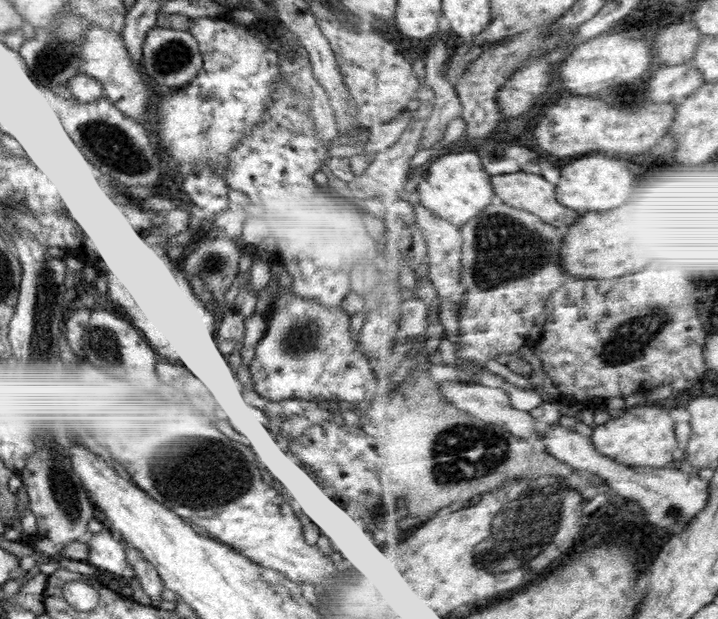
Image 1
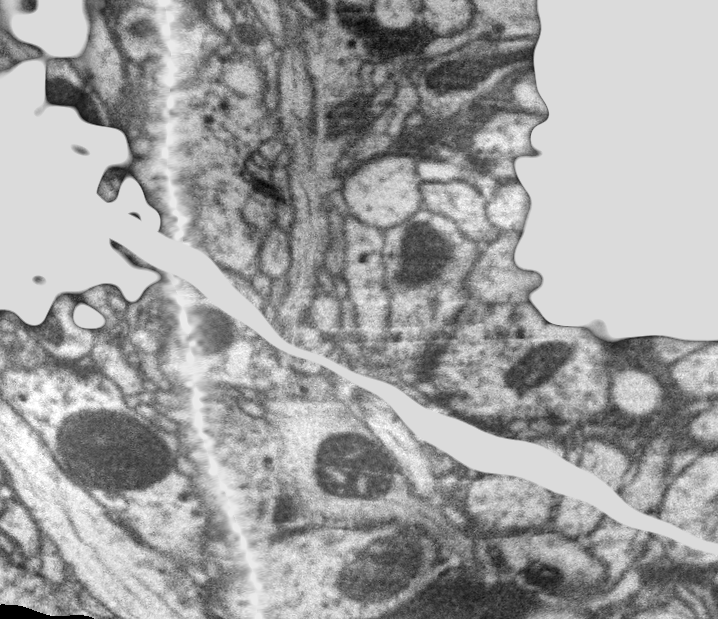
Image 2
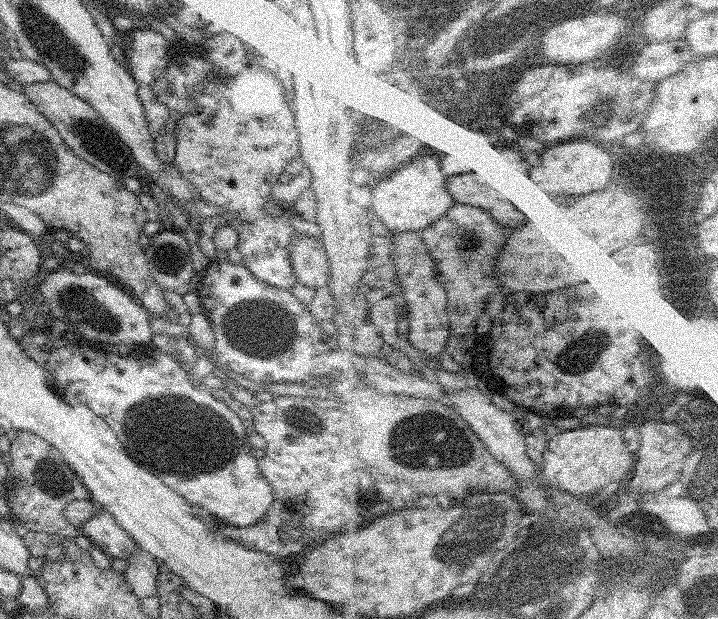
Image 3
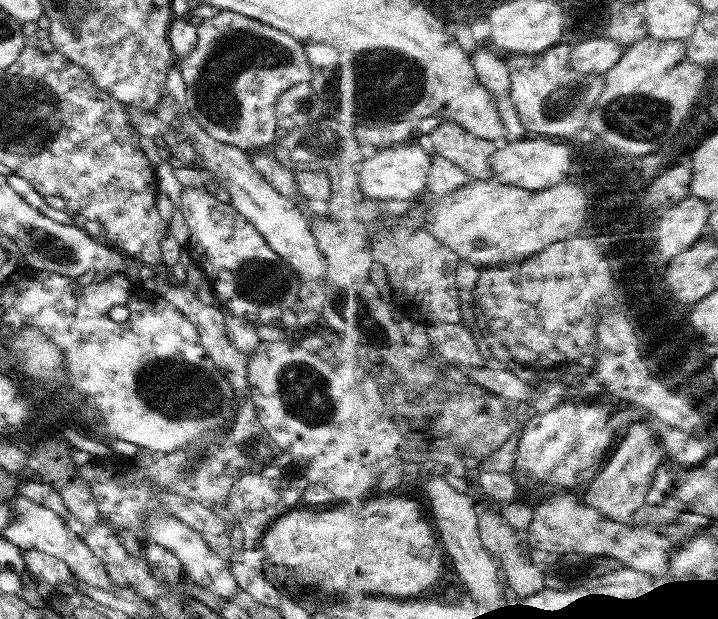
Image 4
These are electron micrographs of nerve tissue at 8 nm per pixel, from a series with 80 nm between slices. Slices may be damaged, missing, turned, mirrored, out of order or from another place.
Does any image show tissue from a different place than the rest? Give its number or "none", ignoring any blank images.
none

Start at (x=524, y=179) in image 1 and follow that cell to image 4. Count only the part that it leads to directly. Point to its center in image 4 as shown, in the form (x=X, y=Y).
(x=452, y=140)

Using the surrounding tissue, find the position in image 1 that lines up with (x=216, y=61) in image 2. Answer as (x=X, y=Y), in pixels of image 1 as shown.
(x=267, y=87)

